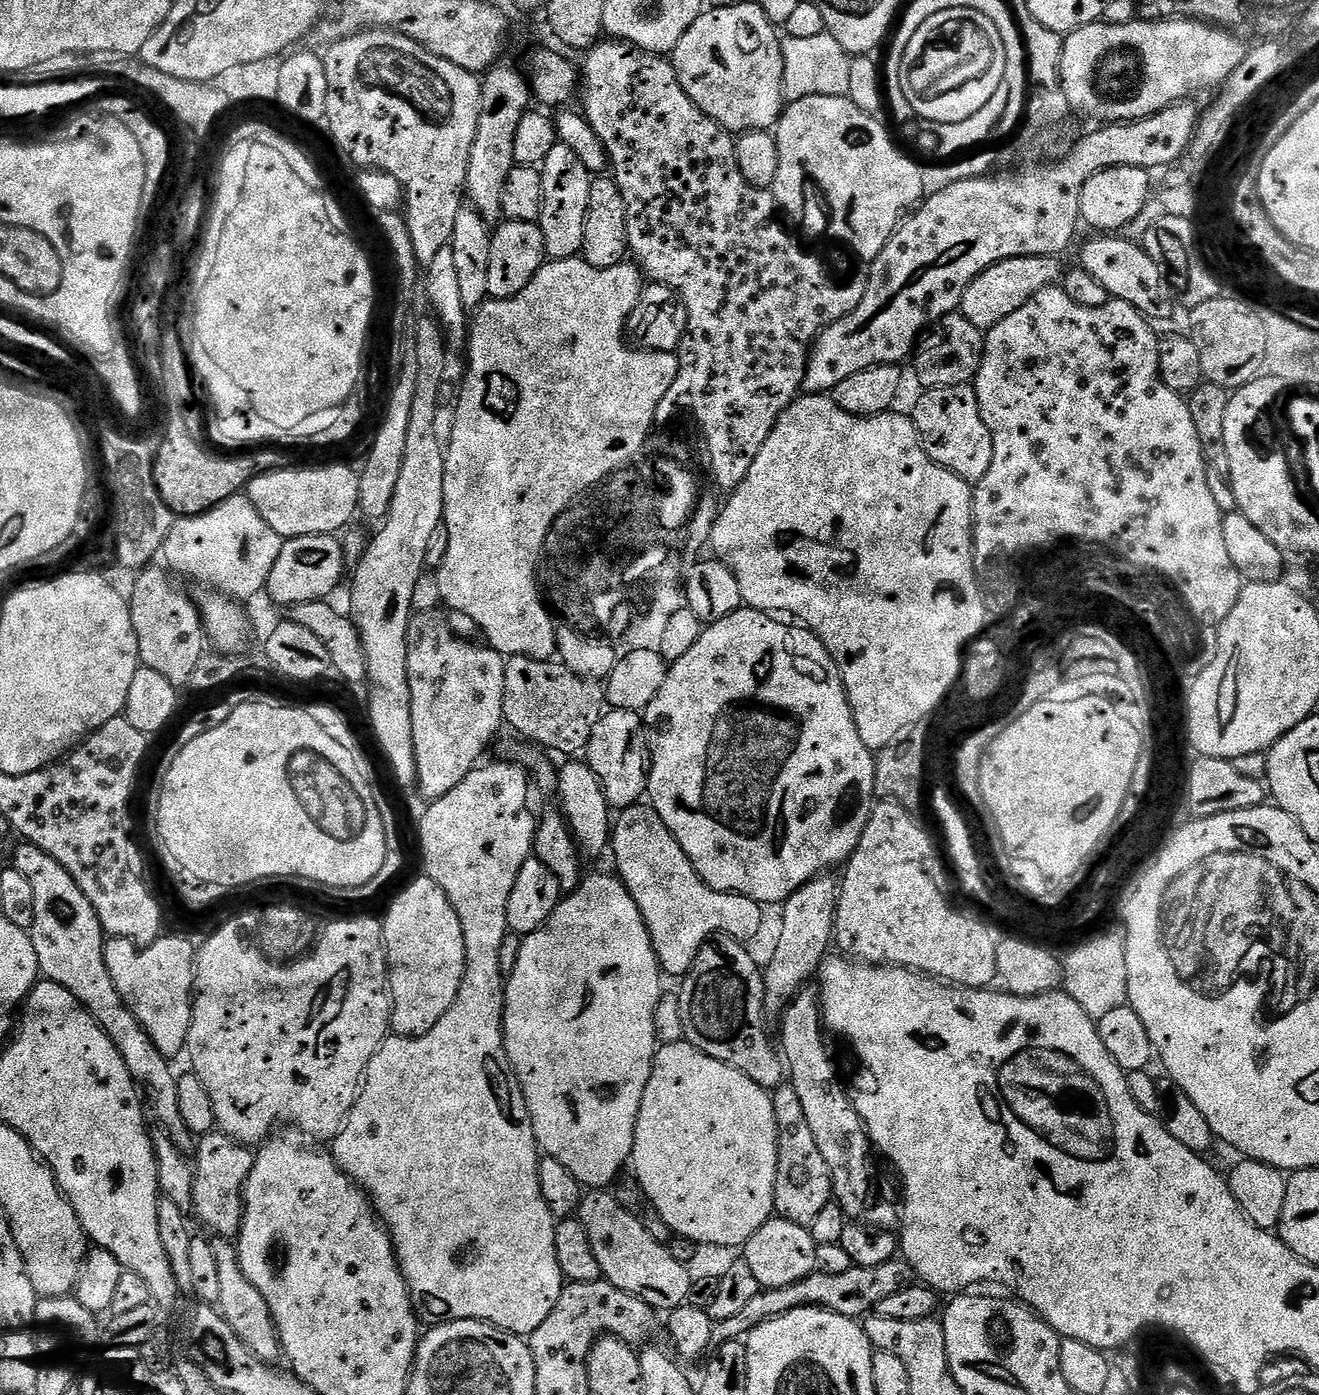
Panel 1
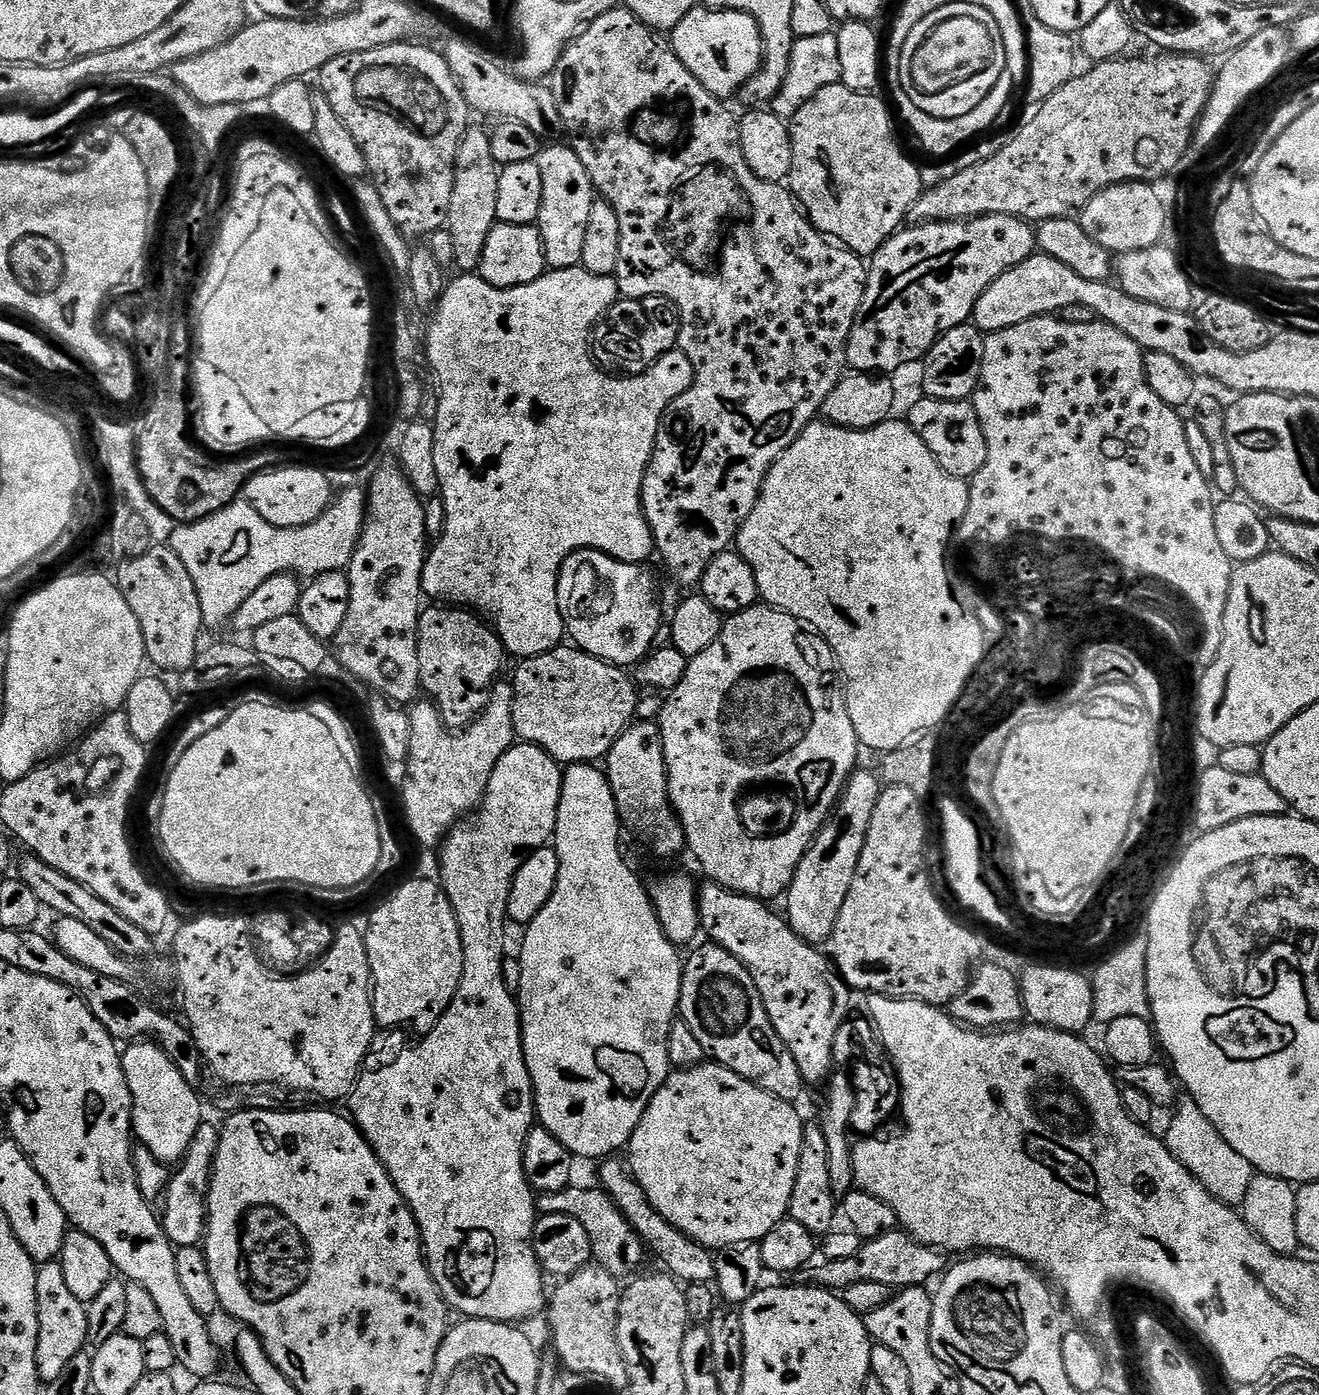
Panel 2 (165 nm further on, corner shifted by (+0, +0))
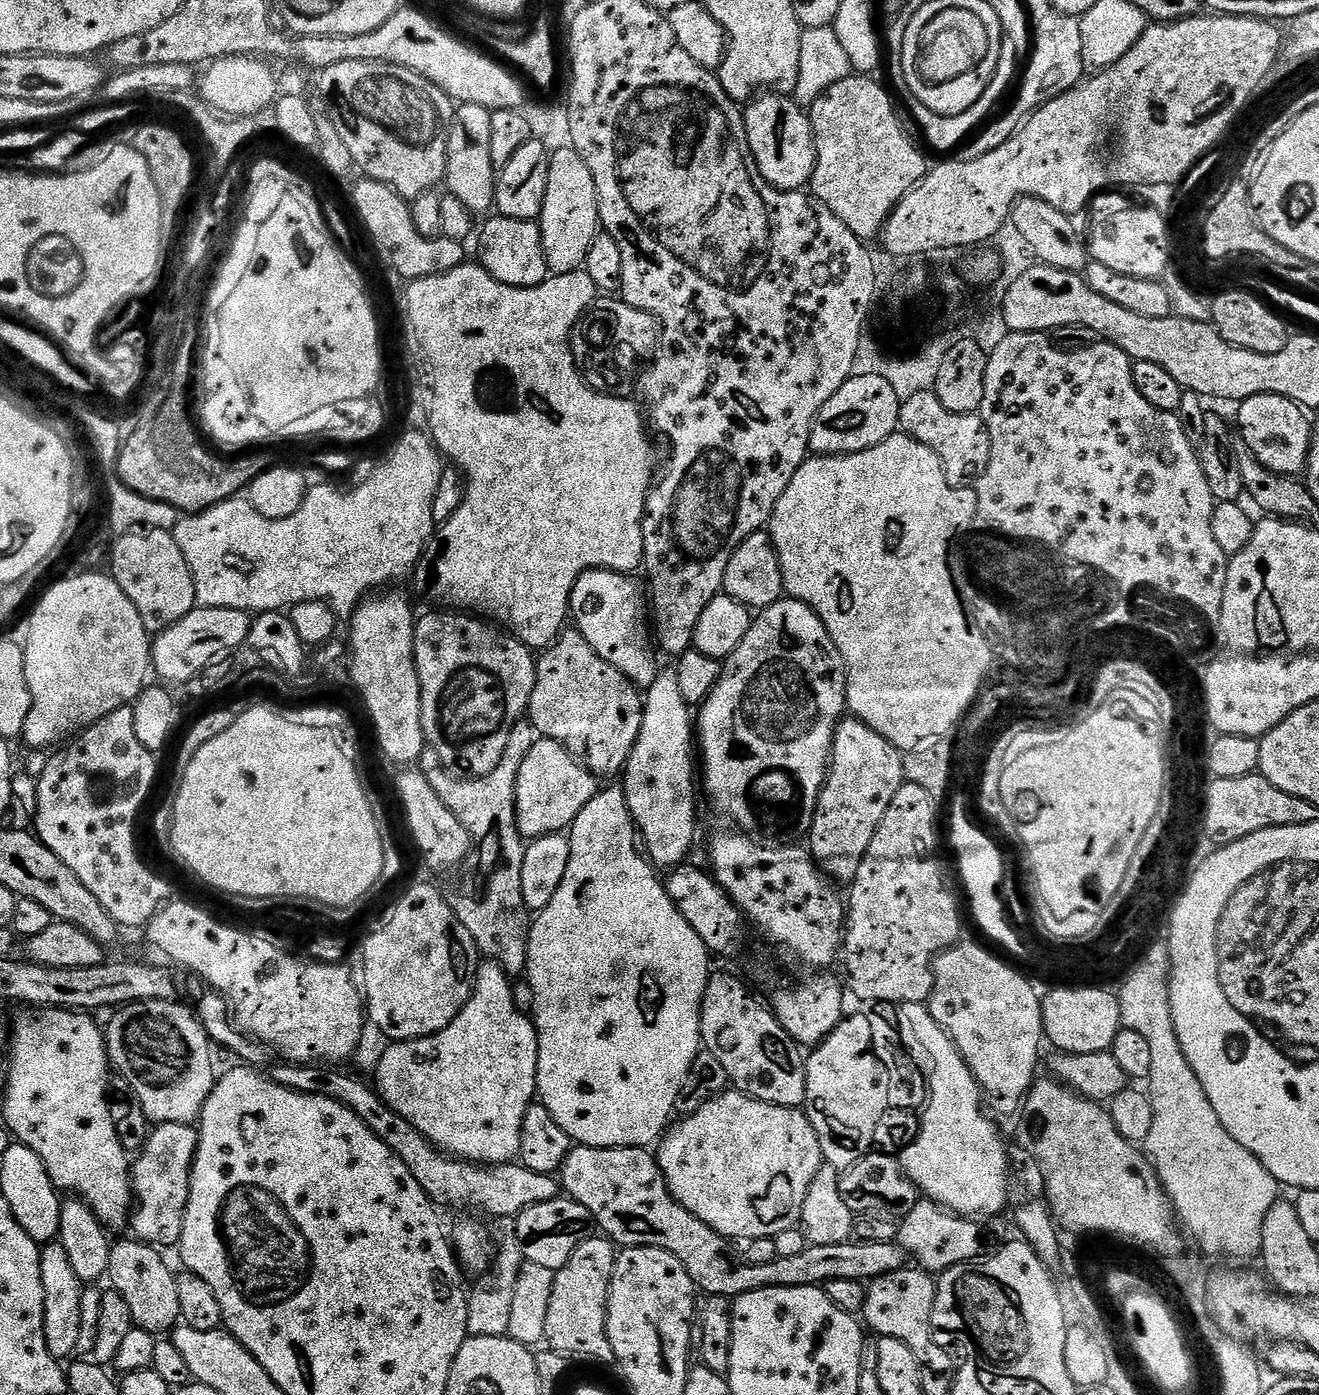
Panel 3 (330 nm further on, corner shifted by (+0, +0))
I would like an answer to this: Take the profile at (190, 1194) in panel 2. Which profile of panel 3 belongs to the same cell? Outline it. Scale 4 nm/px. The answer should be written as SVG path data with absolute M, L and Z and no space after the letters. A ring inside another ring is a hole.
M157 1124L149 1131L144 1147L130 1168L130 1189L134 1197L130 1228L132 1224L131 1235L135 1239L153 1246L177 1243L197 1135L192 1124Z

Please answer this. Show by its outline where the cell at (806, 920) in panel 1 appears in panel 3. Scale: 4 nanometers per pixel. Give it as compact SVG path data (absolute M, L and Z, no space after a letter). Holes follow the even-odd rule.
M855 718L841 719L832 738L824 784L806 829L807 847L829 881L851 882L904 778L904 757L870 726Z

